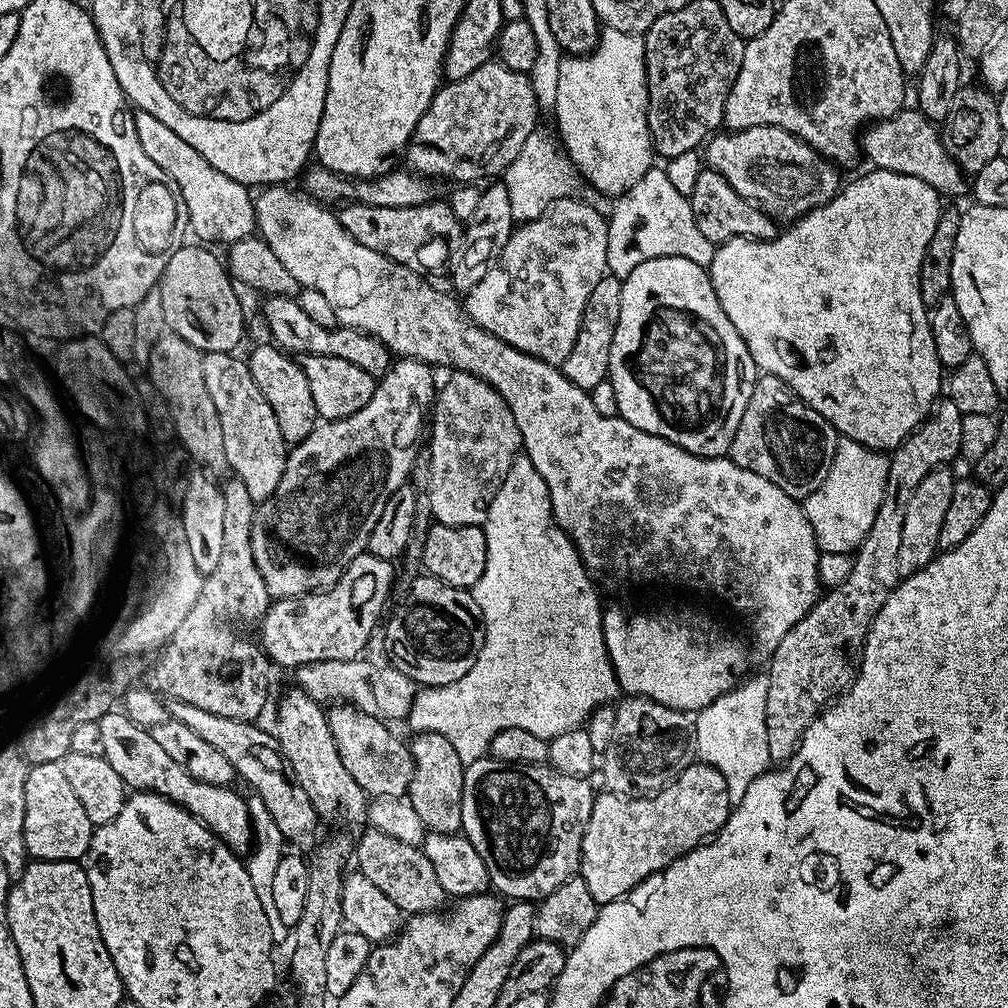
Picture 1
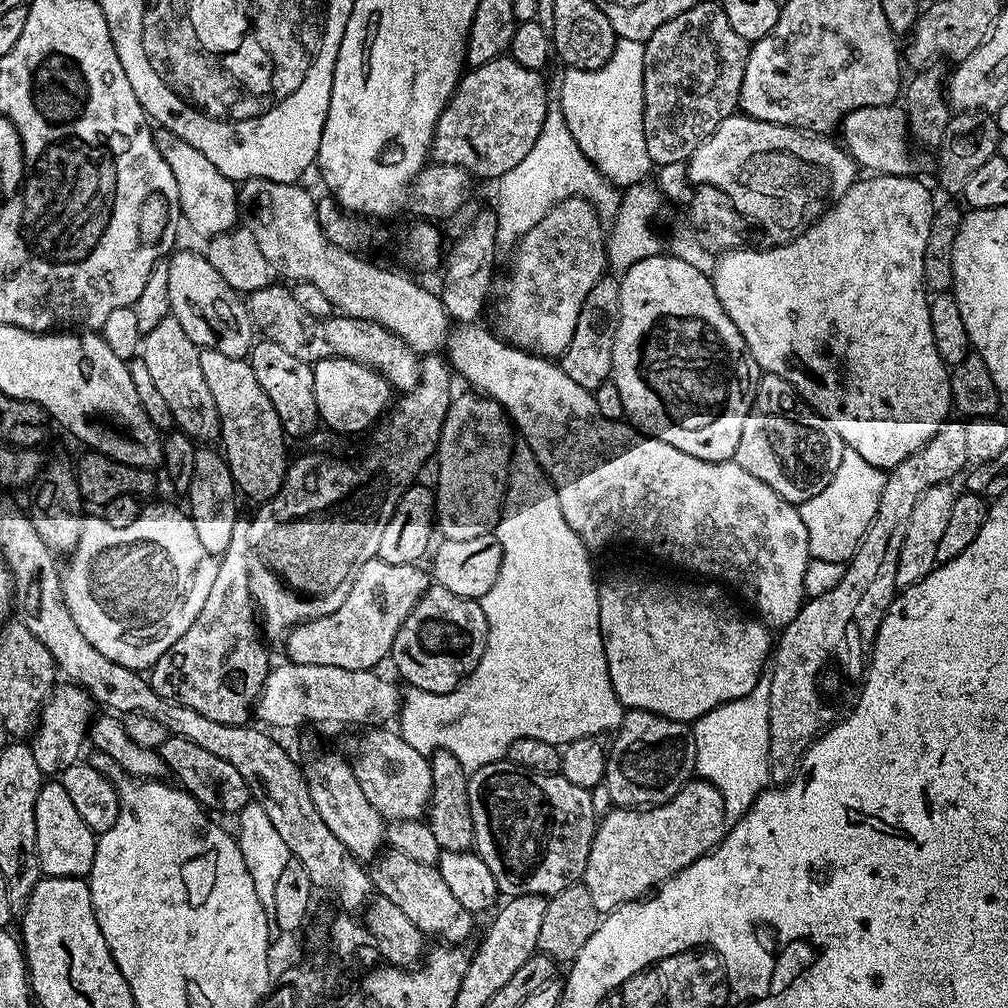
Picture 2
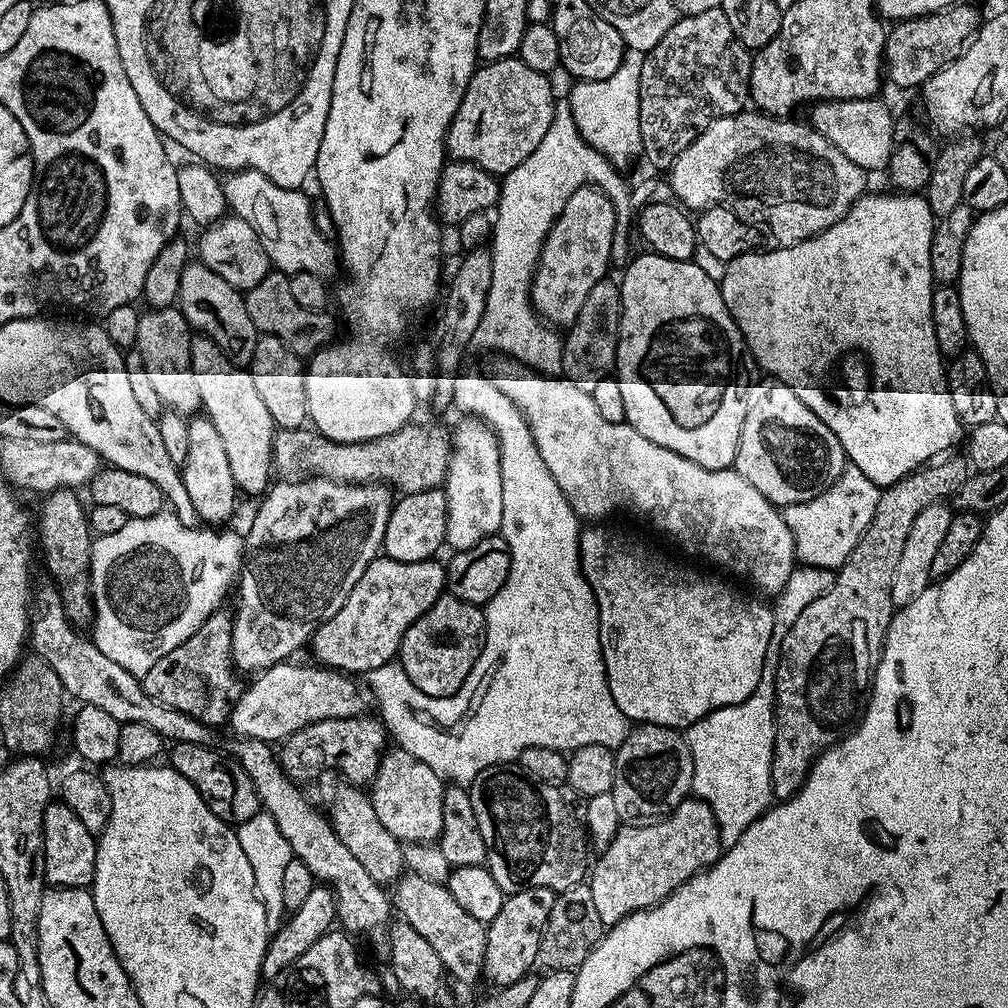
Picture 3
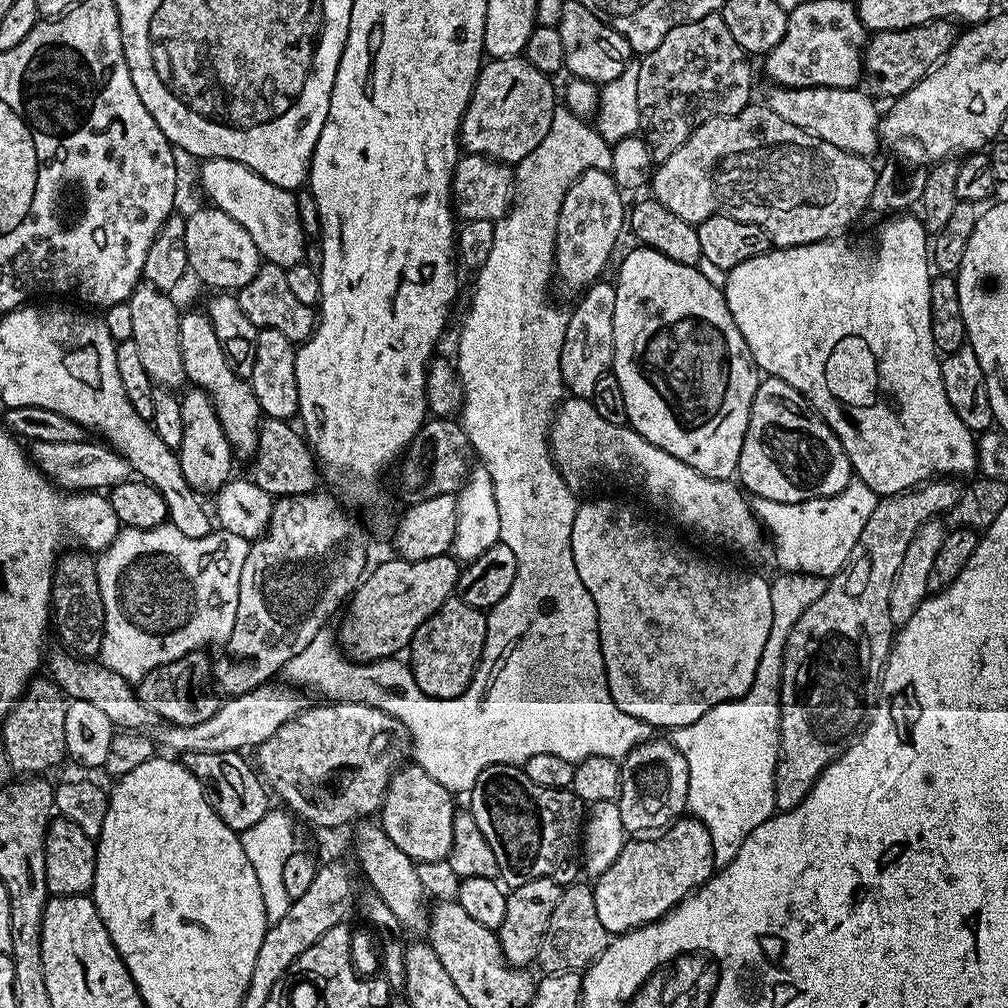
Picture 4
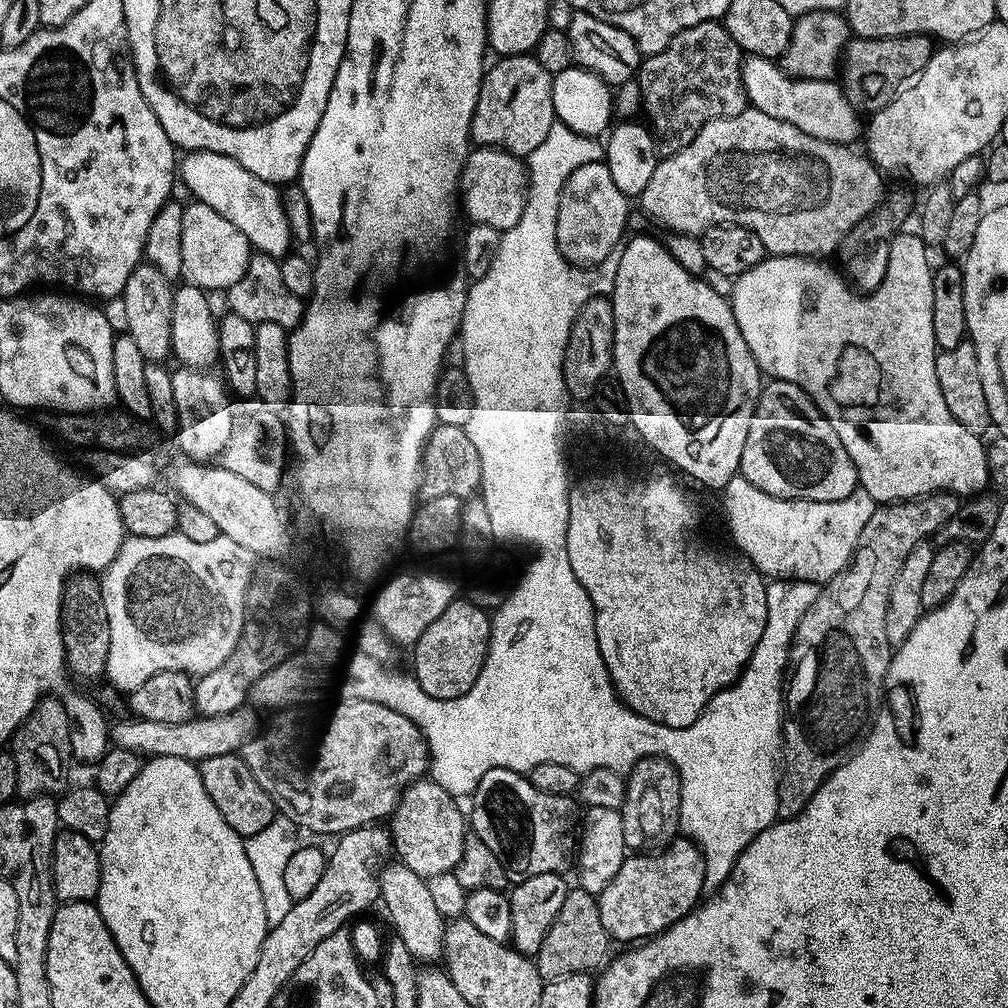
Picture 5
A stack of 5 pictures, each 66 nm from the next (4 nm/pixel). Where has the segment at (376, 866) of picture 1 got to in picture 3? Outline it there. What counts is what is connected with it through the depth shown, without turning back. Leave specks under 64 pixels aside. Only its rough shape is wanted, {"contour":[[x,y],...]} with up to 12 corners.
{"contour":[[405,871],[394,908],[453,981],[481,979],[487,927]]}

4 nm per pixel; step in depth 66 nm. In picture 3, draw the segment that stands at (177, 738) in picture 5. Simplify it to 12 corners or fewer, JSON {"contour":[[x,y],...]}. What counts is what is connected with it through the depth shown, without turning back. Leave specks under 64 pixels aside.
{"contour":[[275,664],[231,705],[237,737],[283,742],[369,711],[351,675]]}

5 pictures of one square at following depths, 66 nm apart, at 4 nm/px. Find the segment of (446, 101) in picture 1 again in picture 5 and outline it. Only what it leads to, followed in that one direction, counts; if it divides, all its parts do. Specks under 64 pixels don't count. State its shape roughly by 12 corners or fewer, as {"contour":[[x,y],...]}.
{"contour":[[502,56],[480,79],[470,140],[527,158],[557,123],[553,73]]}

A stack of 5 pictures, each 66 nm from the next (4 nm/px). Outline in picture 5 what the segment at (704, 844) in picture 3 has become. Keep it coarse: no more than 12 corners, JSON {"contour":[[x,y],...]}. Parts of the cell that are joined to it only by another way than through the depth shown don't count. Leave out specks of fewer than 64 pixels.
{"contour":[[673,839],[626,855],[598,893],[613,941],[658,936],[701,903],[706,862]]}

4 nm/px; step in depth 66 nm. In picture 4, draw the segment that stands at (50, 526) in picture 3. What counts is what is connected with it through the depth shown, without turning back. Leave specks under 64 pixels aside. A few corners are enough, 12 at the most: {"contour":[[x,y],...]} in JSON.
{"contour":[[59,553],[54,632],[81,658],[99,657],[104,603],[97,557]]}

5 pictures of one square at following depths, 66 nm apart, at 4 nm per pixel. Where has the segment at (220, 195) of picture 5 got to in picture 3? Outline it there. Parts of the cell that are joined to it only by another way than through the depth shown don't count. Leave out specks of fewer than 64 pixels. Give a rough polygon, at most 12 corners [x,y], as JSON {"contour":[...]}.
{"contour":[[255,170],[223,177],[231,215],[269,265],[325,278],[337,245],[301,189]]}

